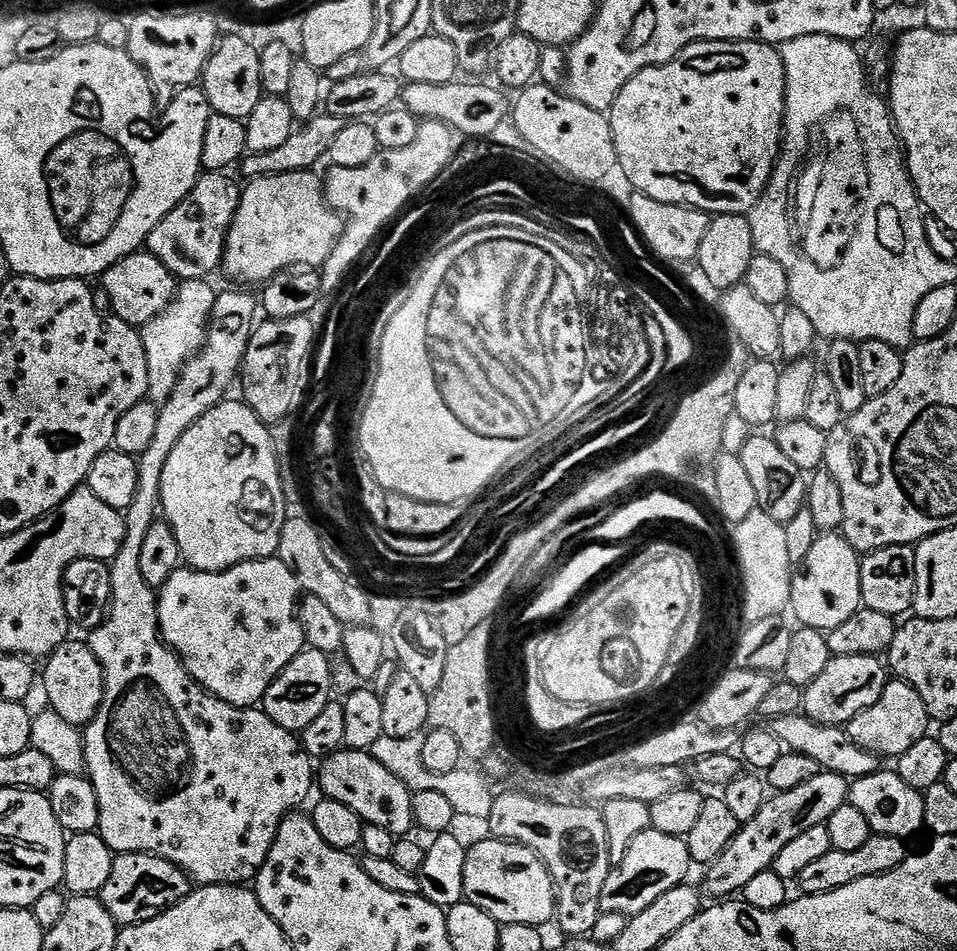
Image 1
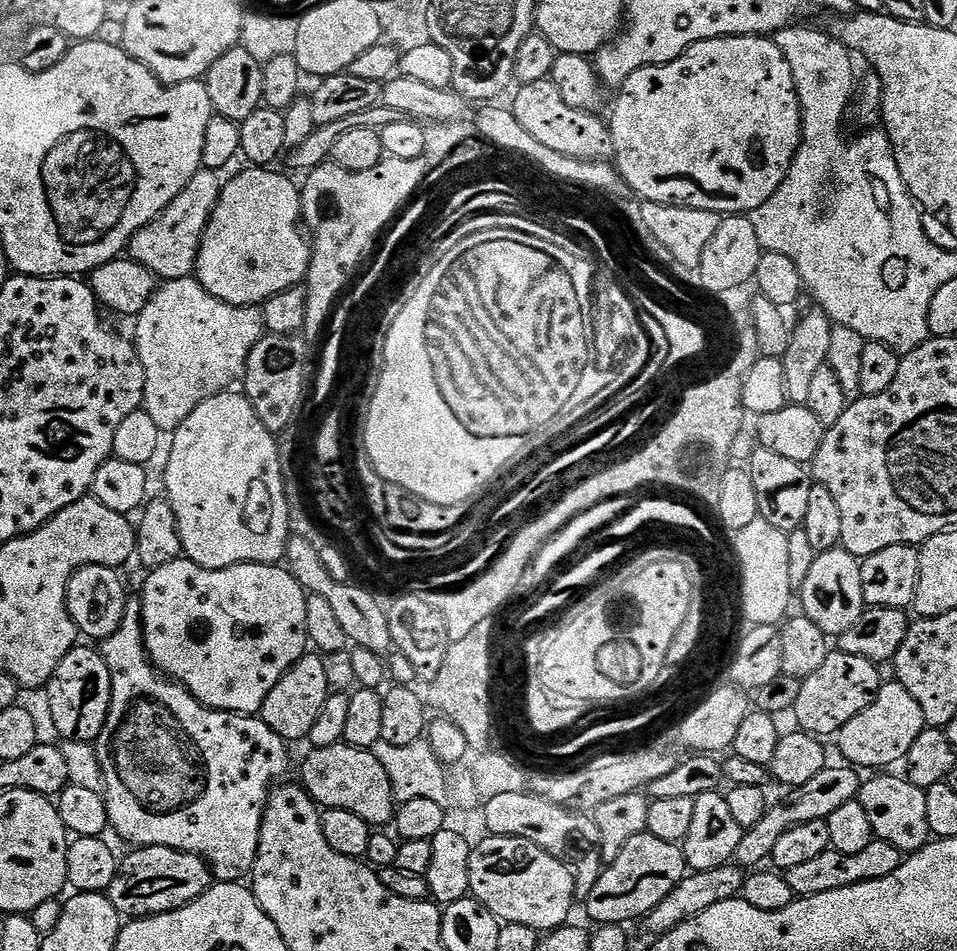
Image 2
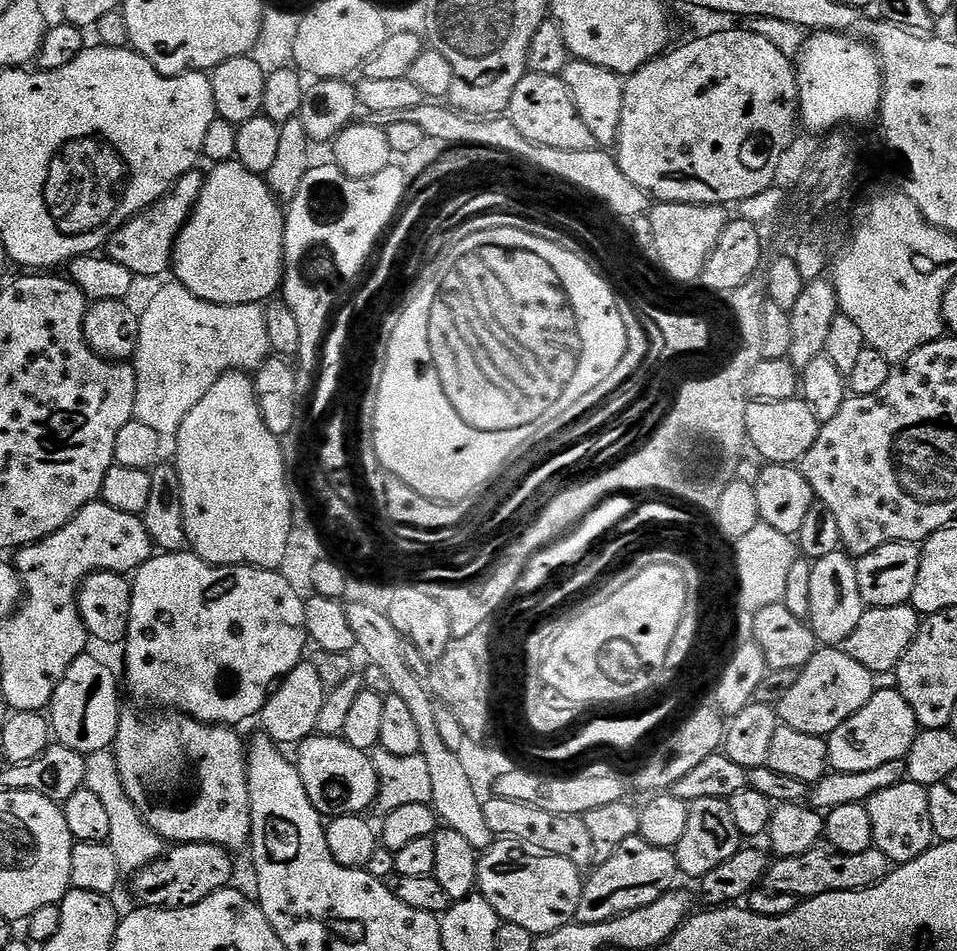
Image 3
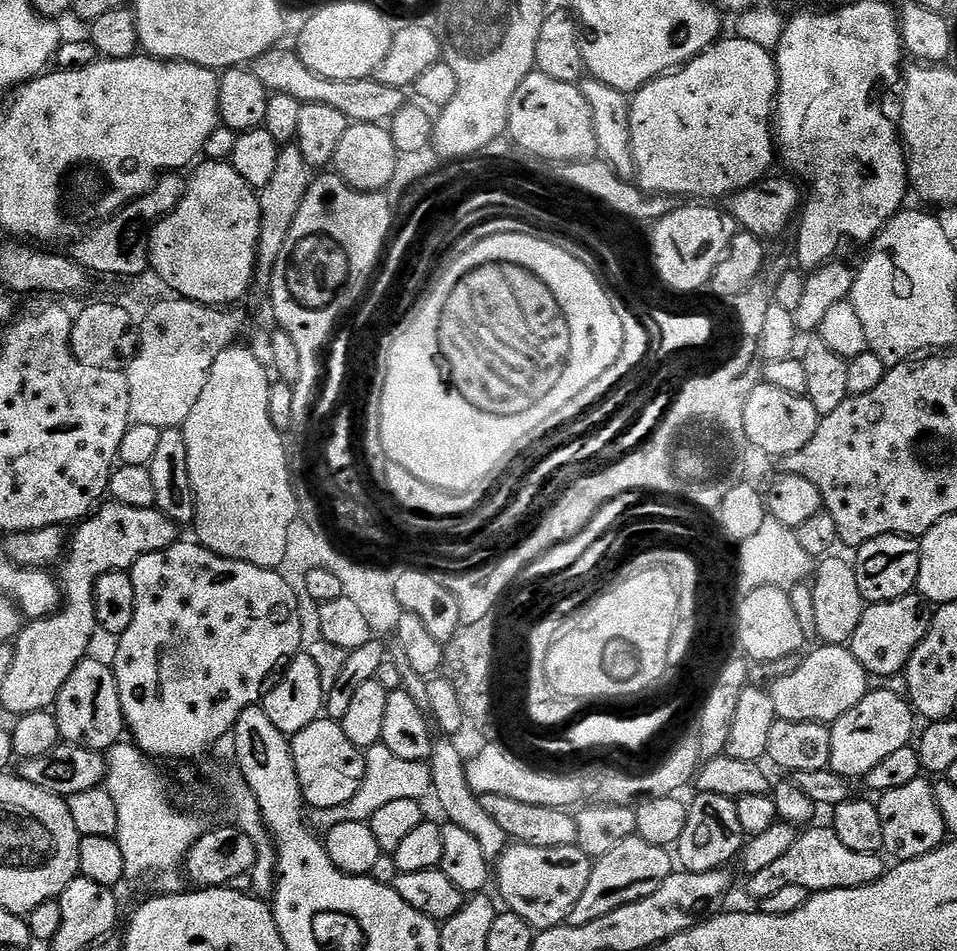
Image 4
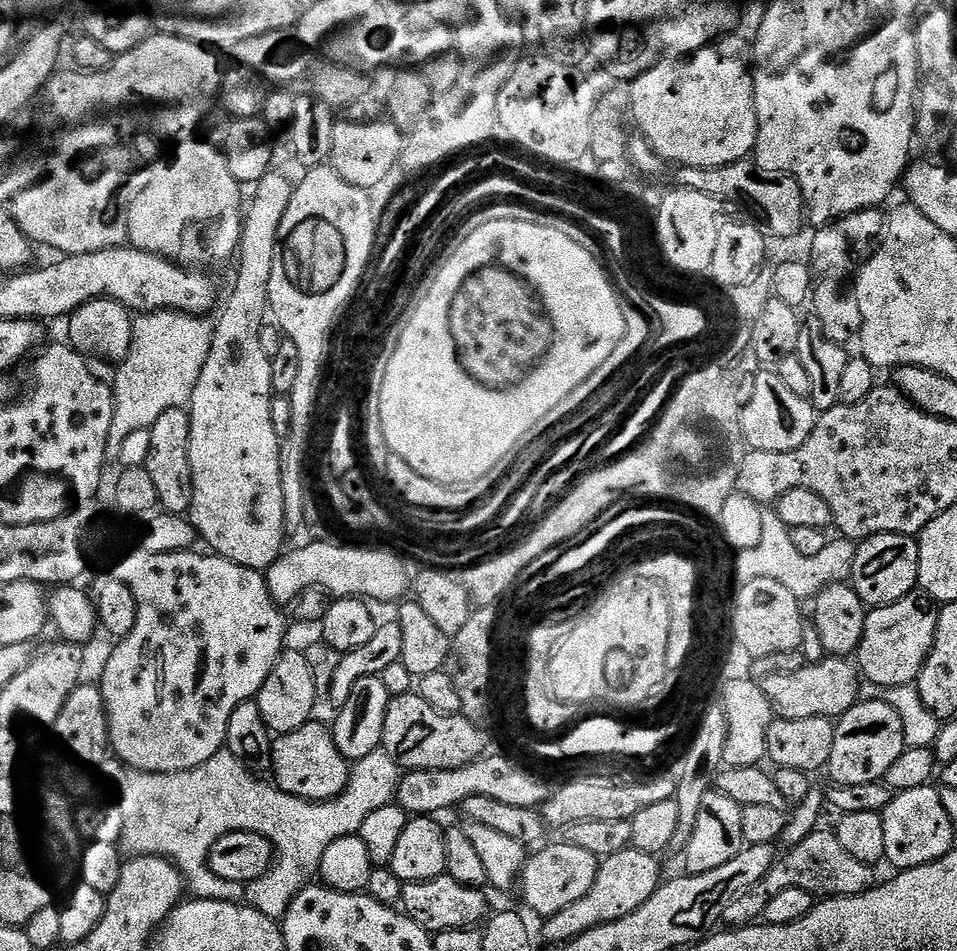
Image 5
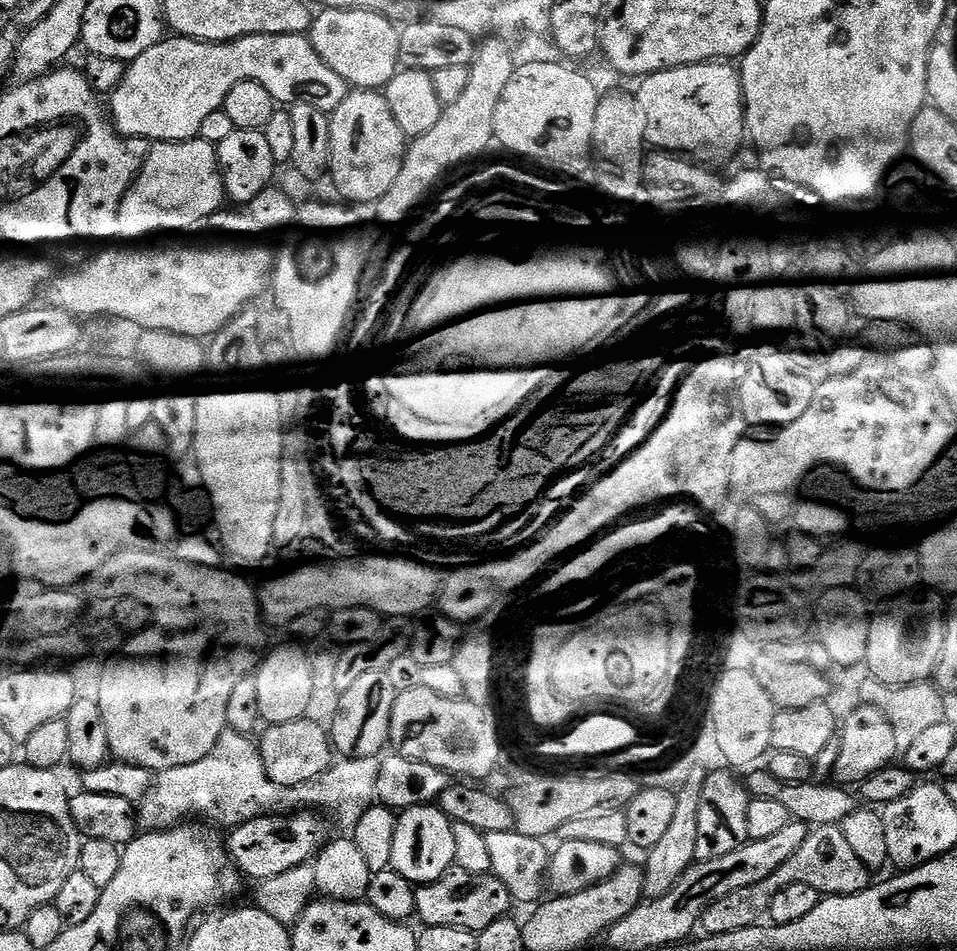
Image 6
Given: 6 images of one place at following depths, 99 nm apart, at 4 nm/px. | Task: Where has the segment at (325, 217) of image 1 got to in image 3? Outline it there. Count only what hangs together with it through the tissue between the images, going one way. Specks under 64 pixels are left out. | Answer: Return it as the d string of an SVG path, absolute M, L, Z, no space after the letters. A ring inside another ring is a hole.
M236 160L217 164L205 175L204 185L176 244L172 247L171 271L190 294L216 304L258 304L271 301L284 279L284 217L281 201L268 188L264 176L246 170Z

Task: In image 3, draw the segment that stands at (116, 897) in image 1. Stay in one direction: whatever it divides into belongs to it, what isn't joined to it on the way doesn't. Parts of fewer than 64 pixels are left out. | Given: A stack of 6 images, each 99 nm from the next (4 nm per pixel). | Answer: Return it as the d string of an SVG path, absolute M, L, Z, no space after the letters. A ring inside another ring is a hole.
M176 844L165 851L151 864L135 873L132 892L136 895L136 904L146 908L188 908L191 904L202 902L212 892L227 888L232 881L232 856L229 849L217 844Z

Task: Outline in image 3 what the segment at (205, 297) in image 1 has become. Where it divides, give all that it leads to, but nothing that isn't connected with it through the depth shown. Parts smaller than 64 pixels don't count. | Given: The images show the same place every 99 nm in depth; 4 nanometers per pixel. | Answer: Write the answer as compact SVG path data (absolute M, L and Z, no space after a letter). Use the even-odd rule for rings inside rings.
M178 282L162 287L140 314L139 342L132 360L135 370L135 414L133 419L153 428L161 438L173 437L186 414L206 396L218 378L230 371L254 372L272 354L265 309L258 304L216 304L190 294Z

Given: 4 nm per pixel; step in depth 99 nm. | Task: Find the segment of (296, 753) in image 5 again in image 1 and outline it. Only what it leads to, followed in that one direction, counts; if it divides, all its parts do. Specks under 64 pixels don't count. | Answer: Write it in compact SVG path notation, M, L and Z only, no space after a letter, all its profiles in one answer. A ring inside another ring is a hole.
M341 750L335 752L333 756L329 756L323 761L318 768L318 788L320 788L325 797L334 802L342 802L342 806L350 806L350 810L354 810L354 814L358 814L365 824L373 824L374 826L382 826L386 830L390 830L390 834L394 834L398 838L404 838L409 835L408 831L414 828L414 810L412 809L412 789L407 788L405 784L398 778L394 778L394 774L390 774L390 770L386 770L386 766L382 766L382 762L378 762L371 754L367 752L353 752L351 750Z

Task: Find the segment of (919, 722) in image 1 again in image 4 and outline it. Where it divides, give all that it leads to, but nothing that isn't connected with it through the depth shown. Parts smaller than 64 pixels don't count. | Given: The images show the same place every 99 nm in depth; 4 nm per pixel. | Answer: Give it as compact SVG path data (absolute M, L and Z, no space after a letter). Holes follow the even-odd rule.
M880 688L870 690L854 710L846 710L842 718L838 718L832 725L830 738L830 762L828 768L843 778L856 776L862 778L878 766L878 762L890 758L890 754L909 747L913 743L914 733L917 731L918 717L903 695L887 692Z

